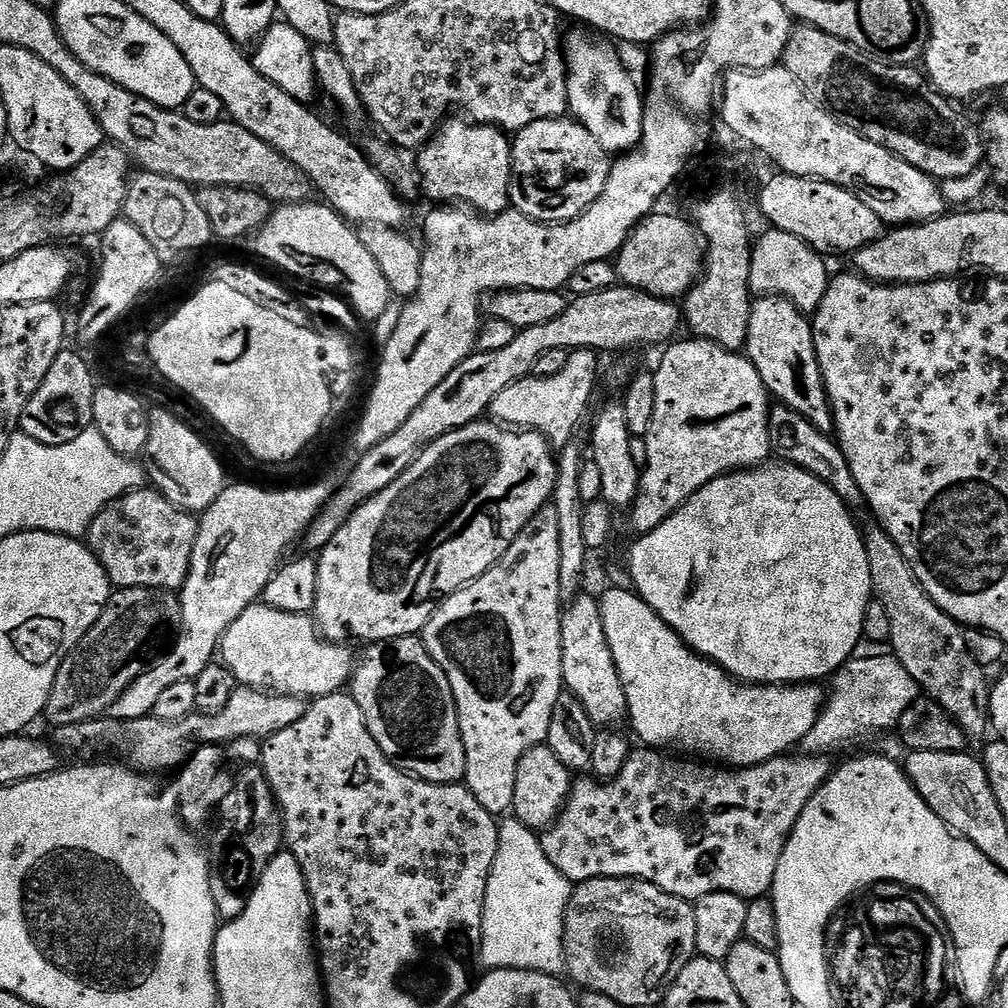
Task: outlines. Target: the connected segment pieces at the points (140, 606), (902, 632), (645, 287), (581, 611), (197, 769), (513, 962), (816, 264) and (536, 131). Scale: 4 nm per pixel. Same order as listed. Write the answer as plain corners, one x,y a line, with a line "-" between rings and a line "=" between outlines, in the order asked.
122,588
113,591
98,622
90,626
78,646
74,646
72,653
62,662
54,678
54,686
50,686
48,701
42,713
43,719
48,719
56,728
101,719
111,710
116,699
127,690
130,682
134,682
134,678
157,664
172,649
172,643
180,634
181,622
182,606
175,591
167,588
=
873,526
862,532
866,546
866,562
870,562
870,582
873,597
883,606
890,617
891,651
896,660
910,670
910,678
919,686
921,693
932,700
970,738
984,736
990,732
990,713
988,697
990,695
989,673
966,650
965,629
952,620
926,594
918,582
910,562
898,550
894,538
886,534
883,528
=
657,210
647,216
641,224
628,235
628,241
620,247
615,257
616,274
621,285
637,288
640,292
649,292
652,296
661,296
663,300
675,301
688,295
704,271
706,249
695,227
687,219
671,216
668,212
=
577,595
569,607
573,608
569,612
567,609
562,616
564,687
582,702
582,706
586,706
586,714
590,714
590,722
594,722
597,729
608,730
628,720
628,699
614,654
610,654
610,642
606,642
606,626
602,626
599,599
595,595
584,595
=
232,740
223,746
206,744
197,750
188,763
179,769
180,781
174,784
180,819
189,829
196,830
208,820
208,815
234,792
234,781
243,768
255,765
262,756
259,740
=
508,818
500,824
500,841
498,842
498,854
494,858
494,866
490,874
490,882
486,886
486,902
484,903
484,913
482,914
482,938
478,945
478,960
485,965
485,969
494,968
517,968
518,970
534,970
542,972
546,976
559,977
565,971
564,967
564,915
568,909
568,903
572,897
573,885
561,874
546,858
546,854
540,845
540,836
533,829
528,828
521,820
=
777,228
767,231
758,236
752,245
748,285
752,287
753,293
761,296
784,296
794,302
800,312
815,314
826,294
830,279
830,271
824,265
825,257
802,242
802,238
794,238
794,234
786,234
=
574,118
534,122
512,140
511,207
543,224
570,222
598,202
612,166
610,154
598,146
598,138

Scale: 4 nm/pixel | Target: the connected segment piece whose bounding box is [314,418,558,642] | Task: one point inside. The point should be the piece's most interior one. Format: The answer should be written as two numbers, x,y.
448,518

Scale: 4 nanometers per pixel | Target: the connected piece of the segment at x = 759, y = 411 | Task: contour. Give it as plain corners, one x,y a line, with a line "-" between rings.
687,339
669,343
663,349
660,365
654,368
654,418
644,437
646,466
640,473
640,492
630,509
632,524
640,534
662,526
670,514
698,494
702,486
714,482
714,478
763,465
773,455
768,429
770,397
747,355
728,352
709,340

